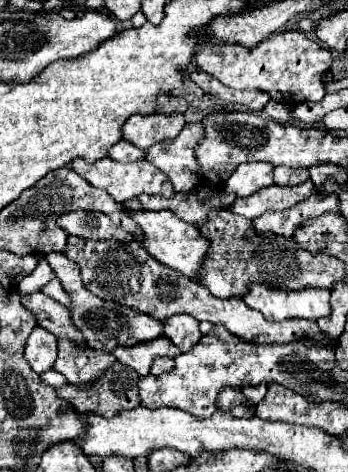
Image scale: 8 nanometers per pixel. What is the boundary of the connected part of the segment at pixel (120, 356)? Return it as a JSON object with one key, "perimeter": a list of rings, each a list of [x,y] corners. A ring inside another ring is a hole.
{"perimeter":[[[156,337],[152,341],[144,341],[140,345],[132,345],[132,347],[118,347],[112,351],[116,355],[116,359],[128,367],[132,367],[138,375],[148,375],[150,373],[150,365],[152,359],[158,355],[166,355],[166,357],[176,357],[180,353],[180,349],[168,341],[166,337]]]}

